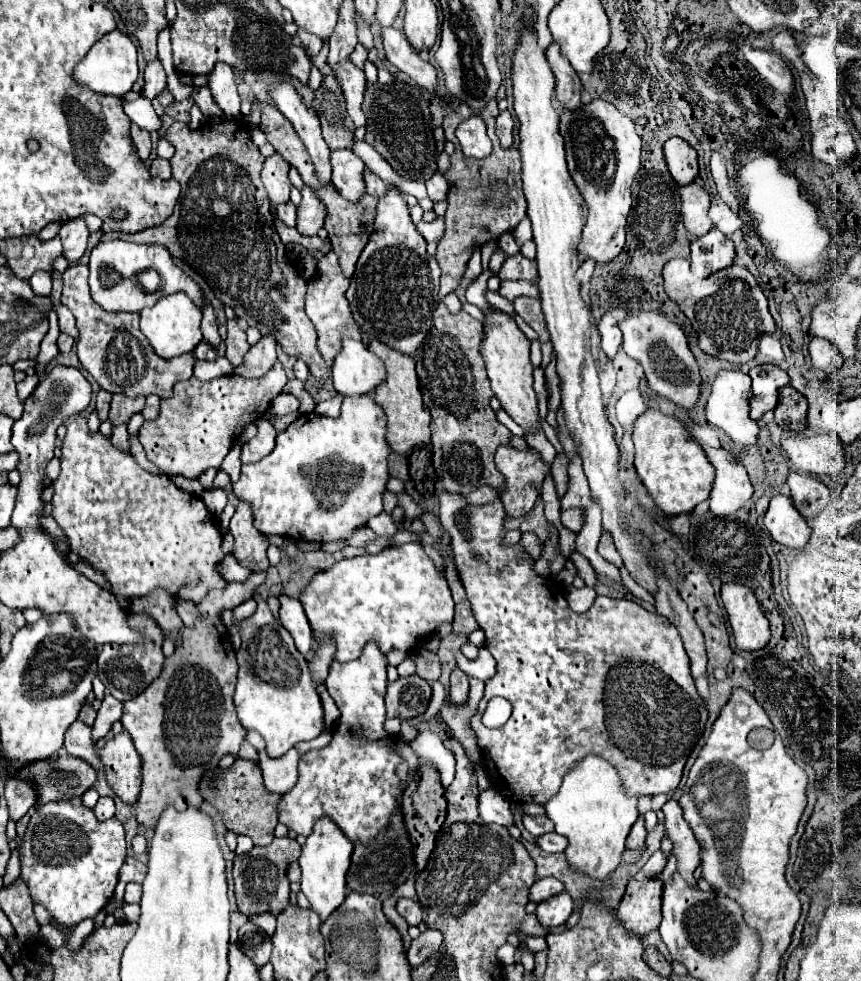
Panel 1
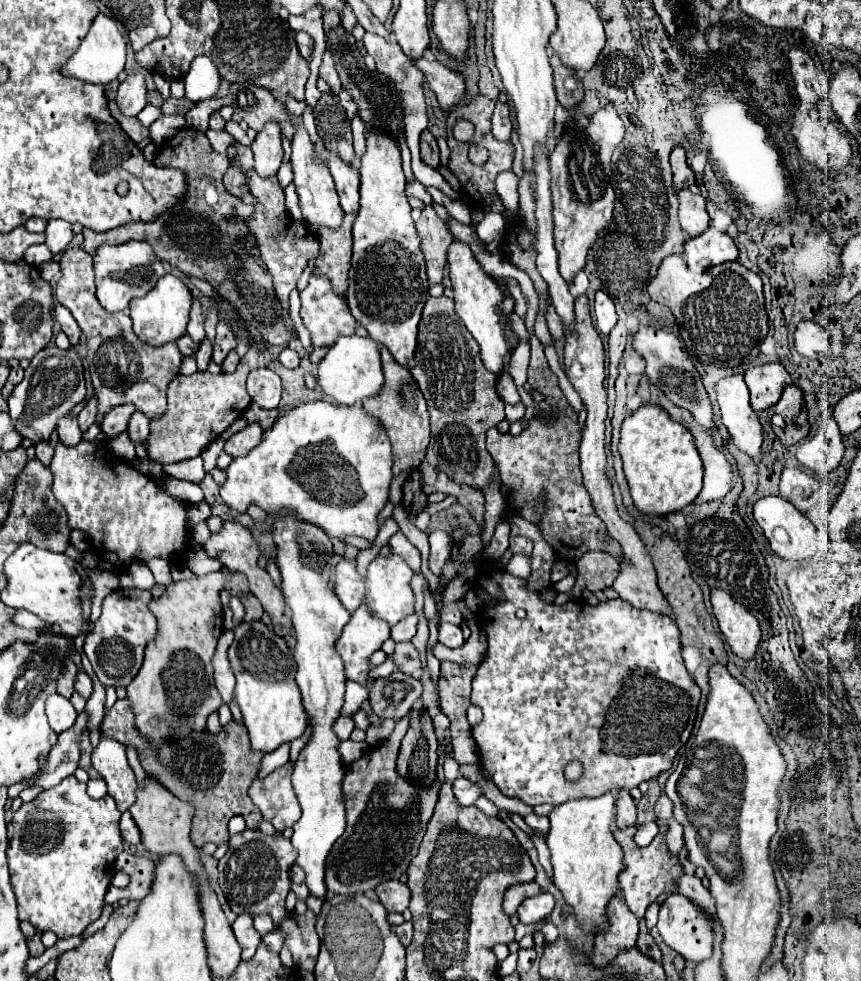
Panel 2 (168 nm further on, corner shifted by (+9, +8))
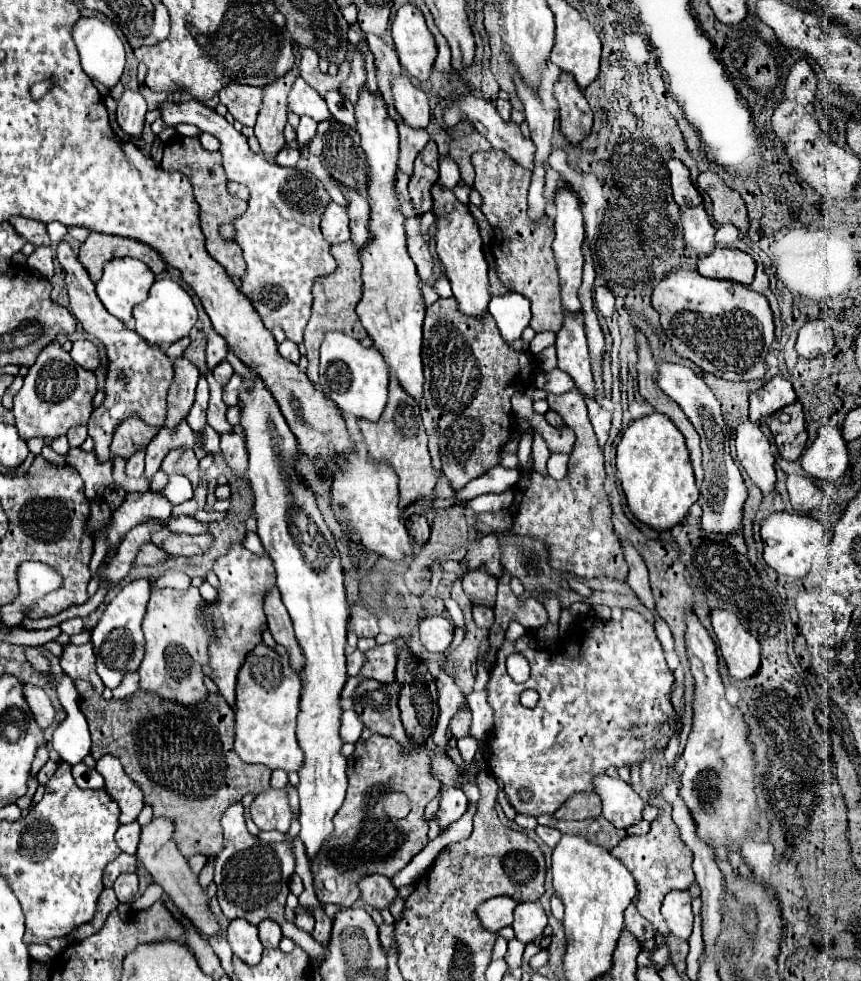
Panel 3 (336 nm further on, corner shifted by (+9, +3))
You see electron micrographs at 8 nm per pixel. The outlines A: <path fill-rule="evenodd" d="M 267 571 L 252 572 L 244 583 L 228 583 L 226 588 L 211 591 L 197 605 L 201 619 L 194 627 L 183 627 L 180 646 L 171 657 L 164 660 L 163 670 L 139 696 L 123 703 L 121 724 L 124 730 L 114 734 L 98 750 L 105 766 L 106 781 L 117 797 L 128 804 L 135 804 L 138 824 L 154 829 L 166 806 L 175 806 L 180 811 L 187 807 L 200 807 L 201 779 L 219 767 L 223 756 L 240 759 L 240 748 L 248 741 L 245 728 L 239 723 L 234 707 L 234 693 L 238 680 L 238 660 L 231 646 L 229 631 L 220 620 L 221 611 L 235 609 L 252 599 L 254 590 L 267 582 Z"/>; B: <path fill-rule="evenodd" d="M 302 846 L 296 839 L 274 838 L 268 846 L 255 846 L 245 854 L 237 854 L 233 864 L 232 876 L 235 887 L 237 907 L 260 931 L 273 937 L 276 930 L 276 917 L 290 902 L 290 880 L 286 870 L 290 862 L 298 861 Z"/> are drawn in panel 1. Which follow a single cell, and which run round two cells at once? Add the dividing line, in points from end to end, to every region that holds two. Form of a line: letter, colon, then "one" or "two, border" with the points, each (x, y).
A: two, border (124, 730), (130, 735), (132, 744), (141, 758), (141, 786), (135, 803)
B: two, border (248, 917), (251, 914), (262, 911), (269, 911), (275, 917)

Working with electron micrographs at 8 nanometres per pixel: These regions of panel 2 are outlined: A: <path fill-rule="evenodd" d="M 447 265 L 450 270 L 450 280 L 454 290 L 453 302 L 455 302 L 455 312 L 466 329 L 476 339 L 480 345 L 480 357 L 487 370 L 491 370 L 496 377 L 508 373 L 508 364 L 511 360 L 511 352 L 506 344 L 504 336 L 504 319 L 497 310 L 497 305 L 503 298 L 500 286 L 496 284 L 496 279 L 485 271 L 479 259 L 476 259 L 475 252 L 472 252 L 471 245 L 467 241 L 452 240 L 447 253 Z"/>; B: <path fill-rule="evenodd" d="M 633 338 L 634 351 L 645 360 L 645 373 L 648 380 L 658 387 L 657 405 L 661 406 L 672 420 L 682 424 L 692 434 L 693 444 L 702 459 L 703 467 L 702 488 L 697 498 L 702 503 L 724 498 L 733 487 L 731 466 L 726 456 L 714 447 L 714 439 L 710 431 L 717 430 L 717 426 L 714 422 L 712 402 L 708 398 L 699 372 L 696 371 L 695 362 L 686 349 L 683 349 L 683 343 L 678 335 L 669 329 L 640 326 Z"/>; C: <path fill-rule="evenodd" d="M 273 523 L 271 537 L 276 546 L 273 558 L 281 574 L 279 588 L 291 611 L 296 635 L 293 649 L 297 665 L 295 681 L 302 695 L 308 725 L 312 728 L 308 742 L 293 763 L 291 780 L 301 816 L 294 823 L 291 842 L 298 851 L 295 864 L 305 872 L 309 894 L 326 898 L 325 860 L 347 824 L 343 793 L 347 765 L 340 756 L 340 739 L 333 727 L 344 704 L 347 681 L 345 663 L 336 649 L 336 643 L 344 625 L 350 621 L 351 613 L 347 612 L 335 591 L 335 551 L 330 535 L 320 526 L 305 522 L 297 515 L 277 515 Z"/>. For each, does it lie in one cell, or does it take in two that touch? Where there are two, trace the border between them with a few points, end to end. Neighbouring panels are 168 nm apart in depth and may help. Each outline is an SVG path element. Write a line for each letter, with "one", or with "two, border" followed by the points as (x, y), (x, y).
A: one
B: two, border (658, 389), (674, 403), (683, 407), (697, 423), (709, 431)
C: one

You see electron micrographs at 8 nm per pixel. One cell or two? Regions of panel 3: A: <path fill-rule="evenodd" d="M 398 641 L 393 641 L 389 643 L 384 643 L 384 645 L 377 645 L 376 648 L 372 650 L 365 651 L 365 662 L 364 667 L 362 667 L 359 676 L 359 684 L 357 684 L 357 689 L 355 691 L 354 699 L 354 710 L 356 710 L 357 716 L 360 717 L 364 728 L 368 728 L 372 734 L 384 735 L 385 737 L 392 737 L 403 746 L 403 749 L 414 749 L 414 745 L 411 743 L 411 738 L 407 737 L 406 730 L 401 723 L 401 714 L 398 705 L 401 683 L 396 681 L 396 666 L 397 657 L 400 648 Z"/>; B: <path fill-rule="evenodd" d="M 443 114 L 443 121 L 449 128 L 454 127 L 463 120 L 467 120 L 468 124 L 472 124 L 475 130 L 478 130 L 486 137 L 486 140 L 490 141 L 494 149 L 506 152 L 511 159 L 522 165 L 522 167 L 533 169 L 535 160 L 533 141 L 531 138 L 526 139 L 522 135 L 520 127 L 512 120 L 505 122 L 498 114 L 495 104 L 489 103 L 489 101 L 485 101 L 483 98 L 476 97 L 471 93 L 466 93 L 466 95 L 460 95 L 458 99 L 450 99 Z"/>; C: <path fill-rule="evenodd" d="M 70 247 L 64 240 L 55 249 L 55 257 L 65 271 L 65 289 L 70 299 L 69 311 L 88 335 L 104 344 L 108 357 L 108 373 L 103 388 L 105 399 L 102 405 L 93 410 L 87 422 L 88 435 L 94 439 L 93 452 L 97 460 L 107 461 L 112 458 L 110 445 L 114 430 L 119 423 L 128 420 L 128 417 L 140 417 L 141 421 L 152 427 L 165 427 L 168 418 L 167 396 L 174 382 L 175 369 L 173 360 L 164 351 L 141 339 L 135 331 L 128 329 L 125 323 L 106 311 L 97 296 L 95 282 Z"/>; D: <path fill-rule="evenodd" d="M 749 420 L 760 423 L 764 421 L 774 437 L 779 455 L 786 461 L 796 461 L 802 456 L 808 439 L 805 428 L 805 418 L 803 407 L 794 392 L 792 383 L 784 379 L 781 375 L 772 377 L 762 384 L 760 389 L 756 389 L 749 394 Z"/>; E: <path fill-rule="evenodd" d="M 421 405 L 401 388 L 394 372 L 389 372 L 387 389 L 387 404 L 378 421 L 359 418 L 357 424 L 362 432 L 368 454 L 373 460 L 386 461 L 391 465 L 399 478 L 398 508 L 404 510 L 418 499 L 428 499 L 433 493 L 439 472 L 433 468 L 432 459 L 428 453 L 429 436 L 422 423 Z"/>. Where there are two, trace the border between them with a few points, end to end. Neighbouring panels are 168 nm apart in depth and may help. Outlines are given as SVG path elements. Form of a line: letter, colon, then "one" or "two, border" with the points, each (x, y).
A: two, border (361, 678), (368, 677), (381, 682), (395, 680)
B: one
C: one
D: two, border (796, 400), (776, 410), (764, 420)
E: one

